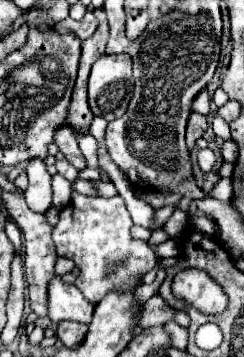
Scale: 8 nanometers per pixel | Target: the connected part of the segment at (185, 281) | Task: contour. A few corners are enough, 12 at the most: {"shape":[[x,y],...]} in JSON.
{"shape":[[200,268],[180,270],[172,294],[204,314],[220,314],[228,296]]}

